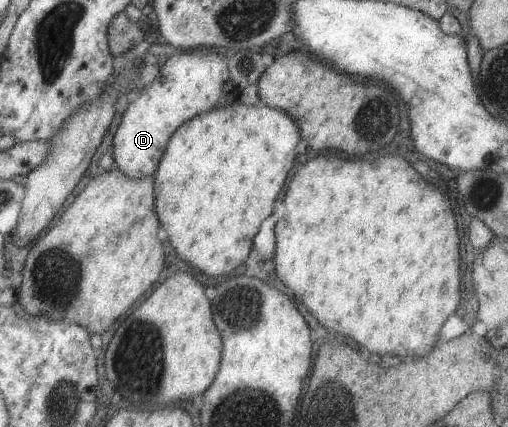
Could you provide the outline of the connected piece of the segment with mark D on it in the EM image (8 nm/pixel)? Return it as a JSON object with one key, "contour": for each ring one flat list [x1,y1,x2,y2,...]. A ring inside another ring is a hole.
{"contour":[[194,49,178,51,161,66,153,83,148,88,141,90,137,99,129,105,114,136,115,166,122,169,125,176,138,180,138,178,155,175,162,158,167,153,168,144,180,126,200,116,206,110,212,110,212,108,216,110,216,106,226,108,237,101,239,89,232,80,227,60,228,55,214,52,214,50]]}

